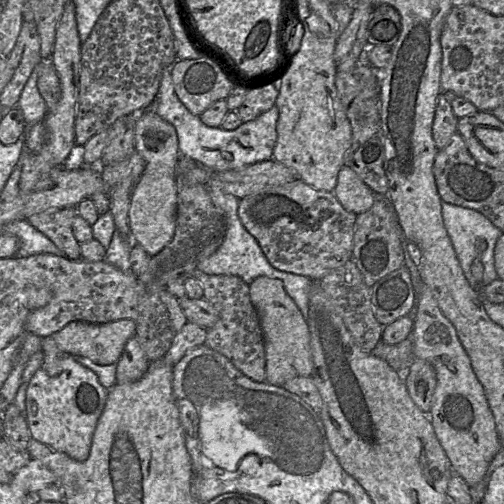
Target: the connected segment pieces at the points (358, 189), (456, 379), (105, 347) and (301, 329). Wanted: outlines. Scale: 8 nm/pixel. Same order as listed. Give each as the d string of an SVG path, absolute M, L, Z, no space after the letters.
M347 165L340 169L333 193L346 211L356 215L370 209L375 201L375 193Z
M420 285L413 312L413 354L427 361L435 370L437 384L428 416L437 439L444 449L453 469L469 487L484 477L493 458L502 448L494 417L483 386L477 379L471 360L462 346L456 329L440 310L430 288Z
M122 319L104 324L72 321L51 335L56 346L70 355L90 359L97 365L116 364L127 341L136 335L136 323L131 319Z
M259 276L249 285L249 293L263 332L266 382L283 387L287 381L295 377L311 376L313 359L307 321L293 299L287 294L282 282L275 278Z

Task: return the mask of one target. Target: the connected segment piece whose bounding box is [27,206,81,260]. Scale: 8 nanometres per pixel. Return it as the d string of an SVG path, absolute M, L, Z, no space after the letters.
M71 206L31 215L27 221L48 237L66 258L79 260L80 244L72 232L73 220L77 215L77 207Z

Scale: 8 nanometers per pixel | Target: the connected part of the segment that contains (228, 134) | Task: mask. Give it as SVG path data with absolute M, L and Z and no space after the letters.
M165 68L153 101L153 107L150 109L153 109L162 119L174 126L181 155L191 158L208 170L240 169L260 161L273 159L279 118L279 110L276 105L254 120L242 123L234 130L208 127L200 120L199 116L192 114L179 100L174 90L171 70Z

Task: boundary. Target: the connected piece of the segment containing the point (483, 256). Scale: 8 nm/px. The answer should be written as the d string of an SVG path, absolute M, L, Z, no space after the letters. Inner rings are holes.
M442 201L441 205L444 226L453 244L463 274L472 288L475 288L477 291L482 290L484 286L498 279L494 266L494 248L497 239L503 232L494 226L488 218L476 210L453 205L444 201ZM480 240L484 240L487 243L487 247L483 252L477 250L477 242ZM475 259L479 259L484 267L481 284L476 281L471 273L471 264Z

